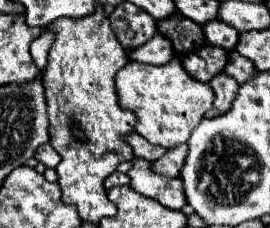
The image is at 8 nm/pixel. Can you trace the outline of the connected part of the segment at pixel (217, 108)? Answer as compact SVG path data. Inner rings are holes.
M224 72L216 74L216 76L210 80L210 86L212 86L216 98L214 98L212 110L208 110L208 112L204 114L204 118L214 118L214 116L224 114L224 112L228 110L228 106L232 104L234 94L236 94L236 90L238 90L238 82L234 82L234 78L230 78L230 76L224 74Z

